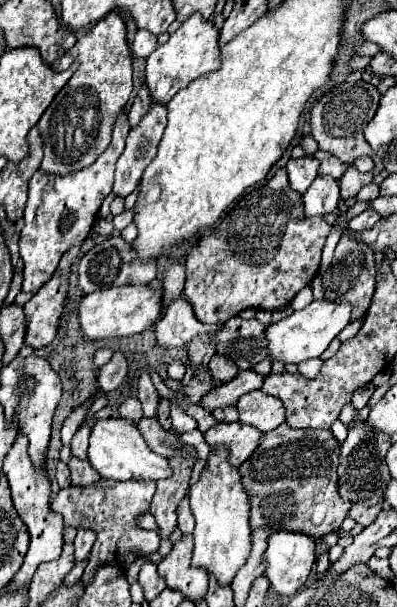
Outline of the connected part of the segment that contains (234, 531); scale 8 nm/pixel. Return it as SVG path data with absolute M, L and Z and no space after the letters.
M226 450L210 452L208 466L204 468L200 480L190 488L190 508L194 510L194 558L192 566L204 568L212 574L220 586L230 586L238 568L246 562L250 552L250 502L242 488L240 474L234 466L226 462Z

